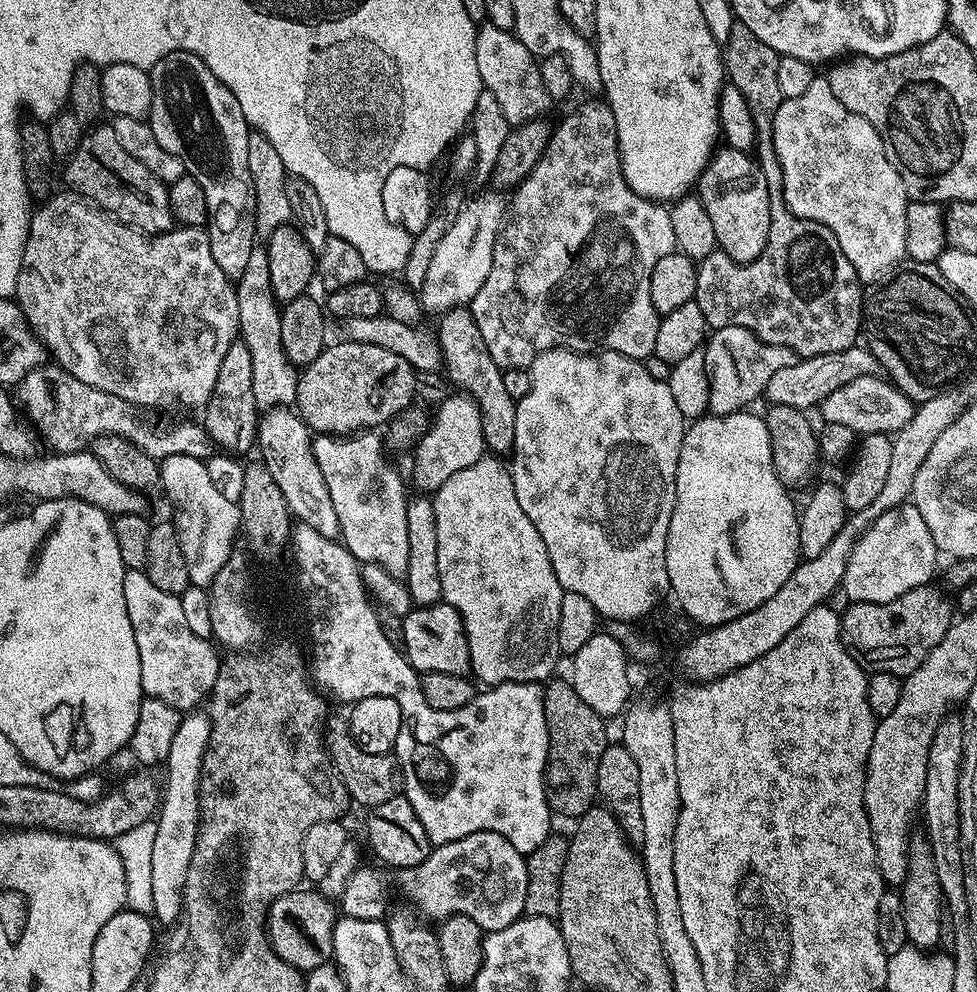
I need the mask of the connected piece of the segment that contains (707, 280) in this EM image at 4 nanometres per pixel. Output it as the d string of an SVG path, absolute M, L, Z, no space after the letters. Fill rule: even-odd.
M737 23L730 30L730 38L722 45L724 71L727 83L738 86L756 127L755 159L762 174L766 174L766 190L770 194L770 234L762 254L748 264L739 264L725 252L715 251L699 261L696 270L696 305L702 310L709 329L715 330L726 326L742 326L750 330L762 342L774 346L786 346L796 351L797 357L821 356L831 352L845 352L857 343L862 332L862 309L864 293L862 281L856 276L855 268L839 249L835 234L826 226L816 221L796 217L788 208L783 198L782 168L772 146L772 119L784 101L782 90L778 90L778 62L780 56L750 30L750 26Z

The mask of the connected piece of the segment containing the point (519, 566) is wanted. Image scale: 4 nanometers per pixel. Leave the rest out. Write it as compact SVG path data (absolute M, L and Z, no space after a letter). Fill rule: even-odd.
M486 454L481 460L474 462L474 466L466 466L466 470L458 470L458 474L446 478L446 482L442 482L442 486L431 497L434 506L434 522L438 530L438 578L442 580L443 603L454 606L454 610L458 610L464 623L470 662L472 663L471 675L484 686L509 684L510 682L535 684L547 681L555 673L552 671L556 668L556 659L560 660L562 656L558 644L558 622L565 590L554 574L554 566L550 566L550 554L546 554L546 542L542 542L542 534L538 534L538 530L534 530L534 522L530 522L530 518L526 518L526 514L518 502L518 494L514 494L511 471L505 465L503 468L499 462L501 461L495 455Z

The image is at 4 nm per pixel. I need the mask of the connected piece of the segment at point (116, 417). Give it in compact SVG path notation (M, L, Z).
M52 362L30 370L30 374L26 374L26 378L20 381L18 391L20 391L19 407L22 412L22 407L24 407L25 414L32 419L31 427L35 429L38 436L38 431L40 431L41 438L52 447L49 449L56 454L85 451L94 442L94 438L99 436L126 438L130 442L134 442L134 446L138 446L138 450L150 454L150 458L154 458L158 462L172 454L188 454L193 458L207 461L212 448L214 449L214 441L205 430L203 423L196 421L195 424L192 420L184 420L181 424L170 425L169 428L155 428L150 421L140 417L143 415L138 411L136 405L126 402L126 398L118 398L118 394L106 394L106 390L98 390L94 386L86 386L86 382L78 382L78 378L74 378L74 374L70 374L66 369Z

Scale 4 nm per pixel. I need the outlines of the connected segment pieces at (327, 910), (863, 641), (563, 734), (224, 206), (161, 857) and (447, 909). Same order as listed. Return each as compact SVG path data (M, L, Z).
M293 890L282 894L268 907L266 931L268 945L272 947L274 954L278 954L278 958L282 958L282 962L290 962L290 966L294 966L299 972L307 974L315 970L316 967L329 963L332 954L332 935L338 919L338 908L329 897L320 895L319 891L300 891Z
M935 583L923 584L890 602L881 604L871 604L870 602L849 604L840 618L840 637L846 650L865 670L871 670L873 673L892 672L903 678L909 676L914 670L918 670L918 666L922 666L926 654L930 654L930 650L934 650L934 646L938 646L938 642L942 642L942 638L946 638L946 630L950 630L954 619L954 604L950 596L948 600L947 594L949 595L949 593L943 587L941 587L942 589L936 587Z
M552 678L543 685L544 709L546 710L546 730L548 731L548 765L544 767L544 786L548 794L548 807L557 817L572 816L578 818L586 814L586 810L594 807L596 794L596 775L598 774L598 758L602 758L604 749L610 743L608 732L604 729L605 717L594 714L582 698L578 698L578 690L567 679Z
M171 52L166 54L150 70L152 78L152 105L146 117L154 130L154 138L162 145L162 150L170 150L174 158L182 162L185 173L192 176L202 186L206 194L208 207L208 223L206 231L210 238L210 250L214 254L214 262L222 266L222 274L230 278L238 278L246 270L246 262L250 262L250 254L258 244L256 215L254 214L254 190L250 178L250 166L246 163L246 146L250 129L242 114L242 106L238 106L238 98L214 74L210 74L210 66L189 52Z
M202 710L185 713L179 722L170 746L170 754L164 761L166 784L162 788L159 809L156 814L156 837L151 859L152 902L151 913L163 926L174 924L184 905L186 872L197 844L197 828L200 825L200 776L208 749L212 720Z
M475 832L454 842L435 845L418 866L401 868L398 876L400 888L409 900L405 901L429 921L443 922L449 916L465 916L474 918L485 933L490 933L510 926L525 915L528 861L525 853L514 850L502 834Z

